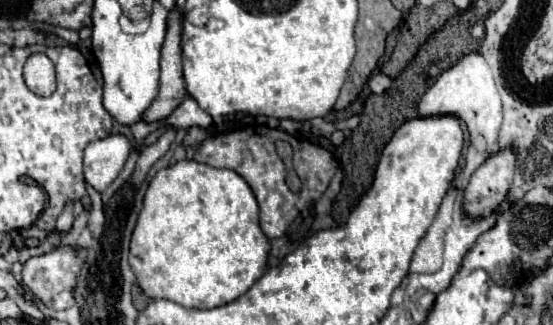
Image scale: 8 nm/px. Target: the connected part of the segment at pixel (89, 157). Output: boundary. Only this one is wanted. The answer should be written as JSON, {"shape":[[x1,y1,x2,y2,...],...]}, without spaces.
{"shape":[[108,135,106,139,92,141,84,151,84,179,88,185,92,185,98,193,102,193,122,171,126,159,130,153,130,143,124,135]]}

